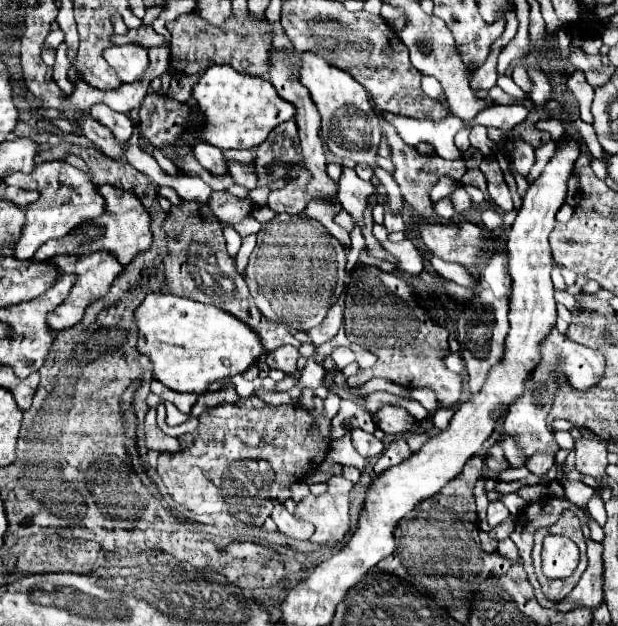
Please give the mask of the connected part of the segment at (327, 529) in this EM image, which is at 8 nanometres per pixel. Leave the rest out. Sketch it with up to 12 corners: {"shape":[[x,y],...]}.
{"shape":[[307,495],[295,517],[315,525],[313,543],[349,533],[349,497]]}

